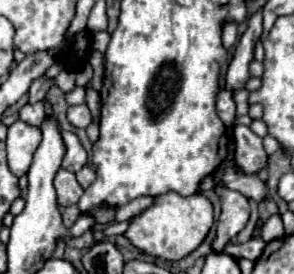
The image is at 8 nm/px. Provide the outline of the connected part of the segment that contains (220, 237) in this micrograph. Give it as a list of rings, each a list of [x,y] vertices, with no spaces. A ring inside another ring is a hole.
[[[218,186],[216,192],[222,200],[222,214],[218,220],[216,240],[212,248],[222,252],[224,246],[246,226],[248,216],[250,216],[250,206],[248,206],[248,200],[240,192],[232,192],[224,186]]]

